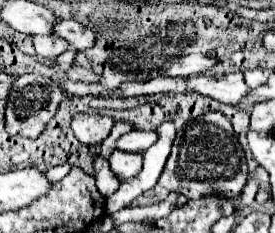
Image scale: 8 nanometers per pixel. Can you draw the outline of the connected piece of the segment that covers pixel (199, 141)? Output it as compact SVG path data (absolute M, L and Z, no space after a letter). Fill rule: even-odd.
M208 112L188 122L174 138L172 154L152 190L138 196L134 206L146 206L162 202L170 192L180 192L188 200L198 200L208 194L238 198L248 180L248 168L244 150L232 130L230 120L220 112Z

